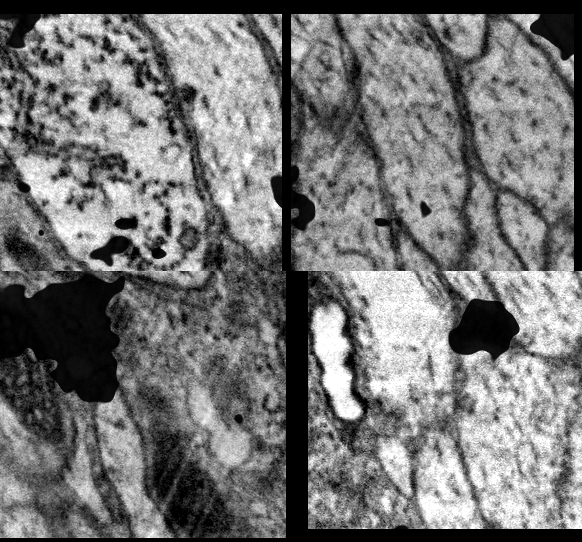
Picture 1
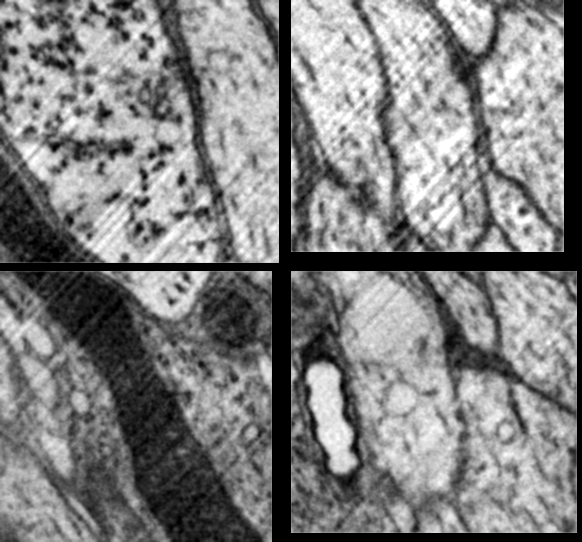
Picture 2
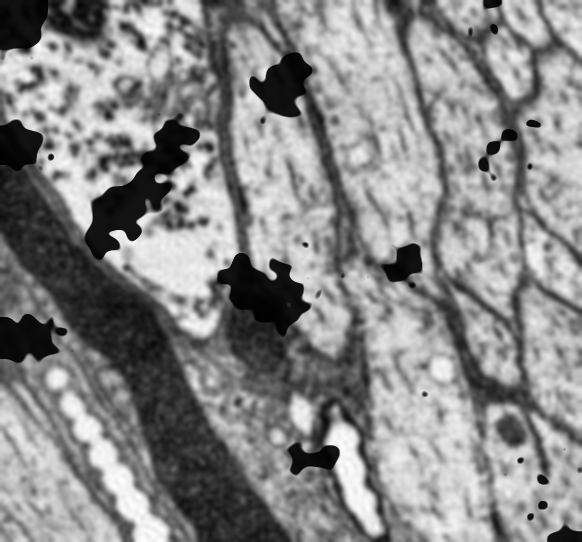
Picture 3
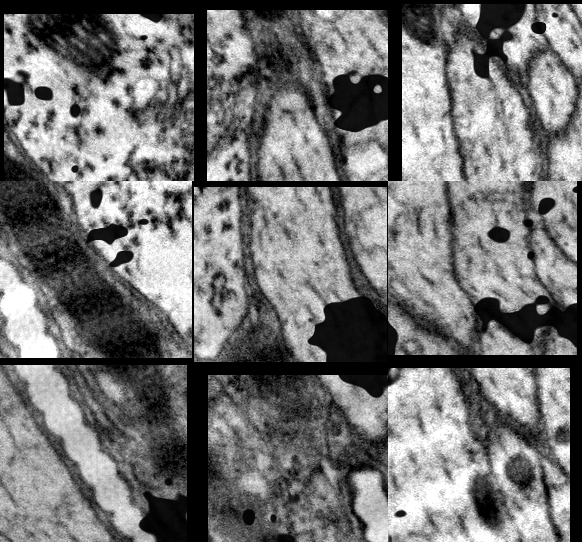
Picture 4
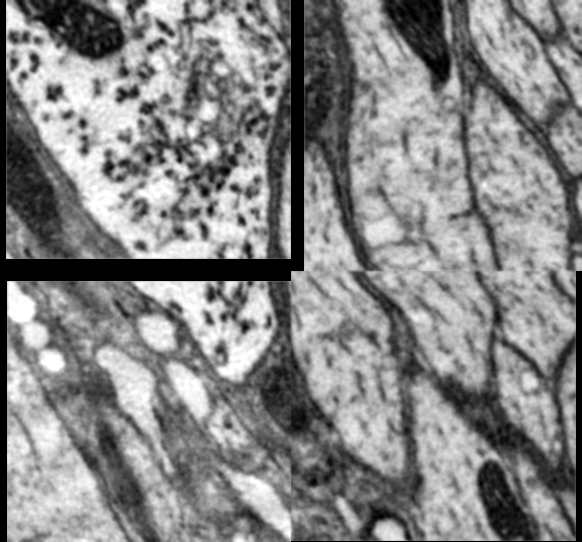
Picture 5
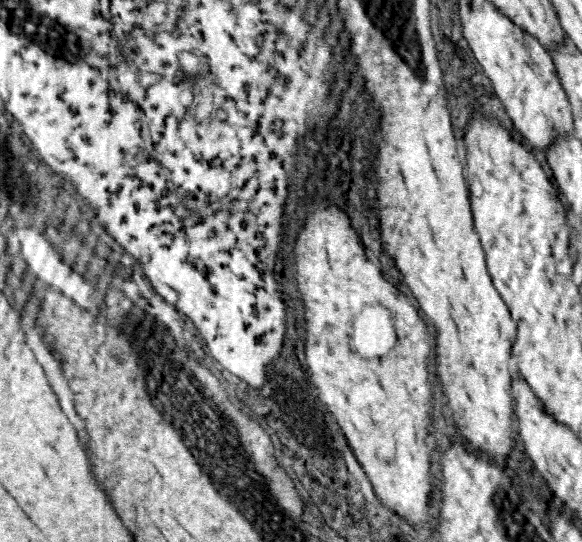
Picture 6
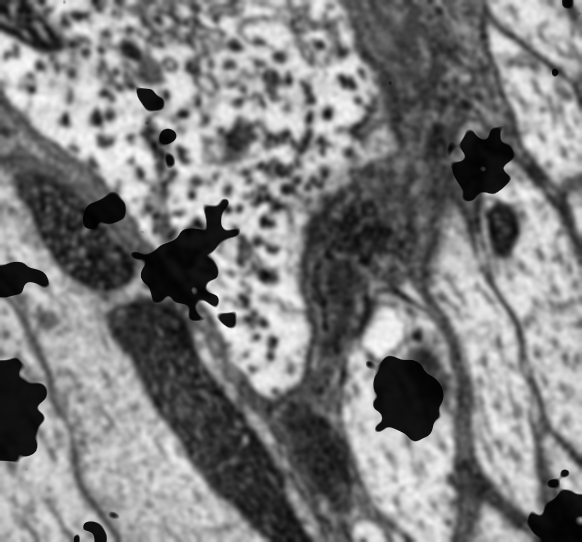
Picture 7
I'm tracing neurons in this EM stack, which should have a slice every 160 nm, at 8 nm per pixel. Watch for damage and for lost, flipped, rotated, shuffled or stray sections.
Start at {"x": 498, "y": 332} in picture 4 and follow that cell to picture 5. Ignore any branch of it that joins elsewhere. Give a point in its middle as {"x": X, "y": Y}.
{"x": 528, "y": 402}

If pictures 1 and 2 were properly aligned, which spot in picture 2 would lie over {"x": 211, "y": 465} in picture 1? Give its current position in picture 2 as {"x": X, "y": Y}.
{"x": 198, "y": 469}

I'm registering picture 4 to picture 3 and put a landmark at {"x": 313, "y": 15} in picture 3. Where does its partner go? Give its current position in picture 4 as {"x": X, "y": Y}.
{"x": 325, "y": 18}

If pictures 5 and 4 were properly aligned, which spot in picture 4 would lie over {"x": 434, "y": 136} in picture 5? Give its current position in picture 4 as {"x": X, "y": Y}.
{"x": 437, "y": 129}

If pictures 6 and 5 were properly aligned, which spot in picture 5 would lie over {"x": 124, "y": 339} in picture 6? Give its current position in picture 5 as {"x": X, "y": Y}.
{"x": 128, "y": 350}

